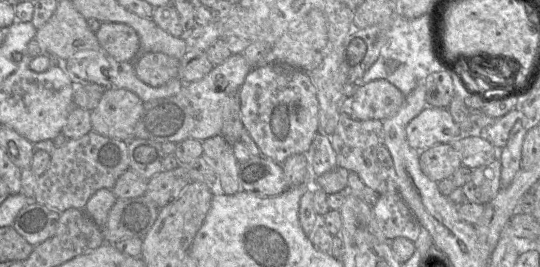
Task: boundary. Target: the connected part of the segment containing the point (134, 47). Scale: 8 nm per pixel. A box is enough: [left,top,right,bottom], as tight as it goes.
[95,22,139,62]

